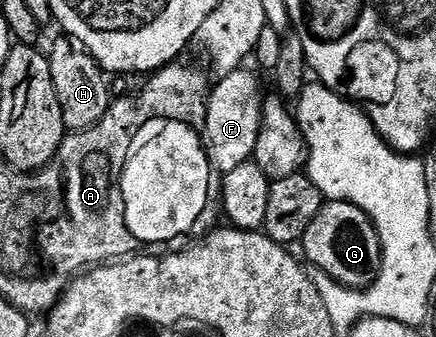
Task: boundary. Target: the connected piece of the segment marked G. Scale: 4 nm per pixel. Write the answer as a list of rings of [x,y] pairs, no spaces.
[[[326,201],[315,216],[315,220],[307,224],[307,232],[301,237],[299,246],[300,249],[305,249],[304,261],[310,267],[318,266],[327,277],[334,278],[332,281],[336,285],[360,292],[375,281],[377,274],[381,271],[381,241],[373,240],[376,234],[377,229],[373,227],[371,219],[355,204]]]

